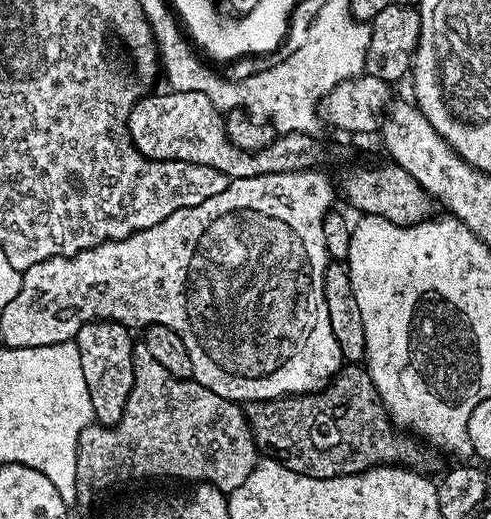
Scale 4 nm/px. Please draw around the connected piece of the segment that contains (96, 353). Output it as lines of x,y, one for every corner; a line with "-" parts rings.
89,322
77,336
80,368
84,368
84,384
92,396
94,422
99,426
115,426
120,420
130,385
134,382
134,344
131,327
118,322

